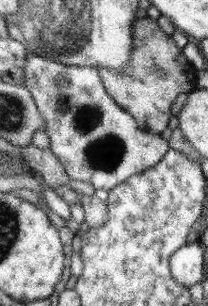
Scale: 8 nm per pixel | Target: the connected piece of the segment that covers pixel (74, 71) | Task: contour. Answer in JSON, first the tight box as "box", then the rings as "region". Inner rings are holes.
{"box":[24,53,170,190],"region":[[[27,53],[24,67],[24,86],[34,99],[35,106],[43,118],[43,130],[50,139],[50,150],[55,154],[66,173],[73,180],[88,182],[94,188],[112,190],[134,174],[153,168],[170,150],[167,136],[154,135],[141,130],[128,112],[125,112],[110,97],[98,69],[92,66],[70,66],[54,59]]]}

